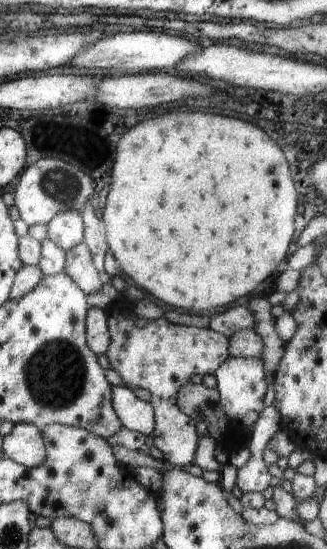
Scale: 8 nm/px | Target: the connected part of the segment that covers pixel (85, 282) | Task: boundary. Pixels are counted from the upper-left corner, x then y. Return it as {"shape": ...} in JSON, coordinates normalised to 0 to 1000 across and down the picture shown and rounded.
{"shape":[[[263,443],[226,446],[202,457],[202,497],[266,537],[312,528],[312,510],[300,490],[287,485],[281,461]]]}

